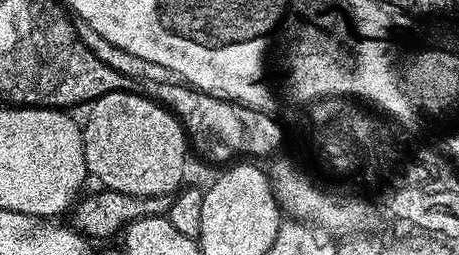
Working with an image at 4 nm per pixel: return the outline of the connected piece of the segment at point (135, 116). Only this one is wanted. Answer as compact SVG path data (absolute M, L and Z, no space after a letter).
M131 90L128 92L113 92L112 94L104 94L93 104L89 105L86 116L86 122L81 125L83 136L84 158L86 159L87 170L91 177L94 176L99 180L103 189L119 191L122 194L134 196L154 196L154 195L171 195L177 193L183 187L182 175L186 172L186 152L188 153L188 141L186 132L182 129L182 124L178 121L167 108L162 107L157 100L139 94L137 91Z

